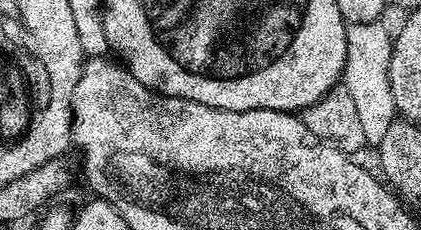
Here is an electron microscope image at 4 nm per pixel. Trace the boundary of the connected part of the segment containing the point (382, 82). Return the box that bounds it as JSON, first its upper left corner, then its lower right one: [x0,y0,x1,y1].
[341,21,398,148]

